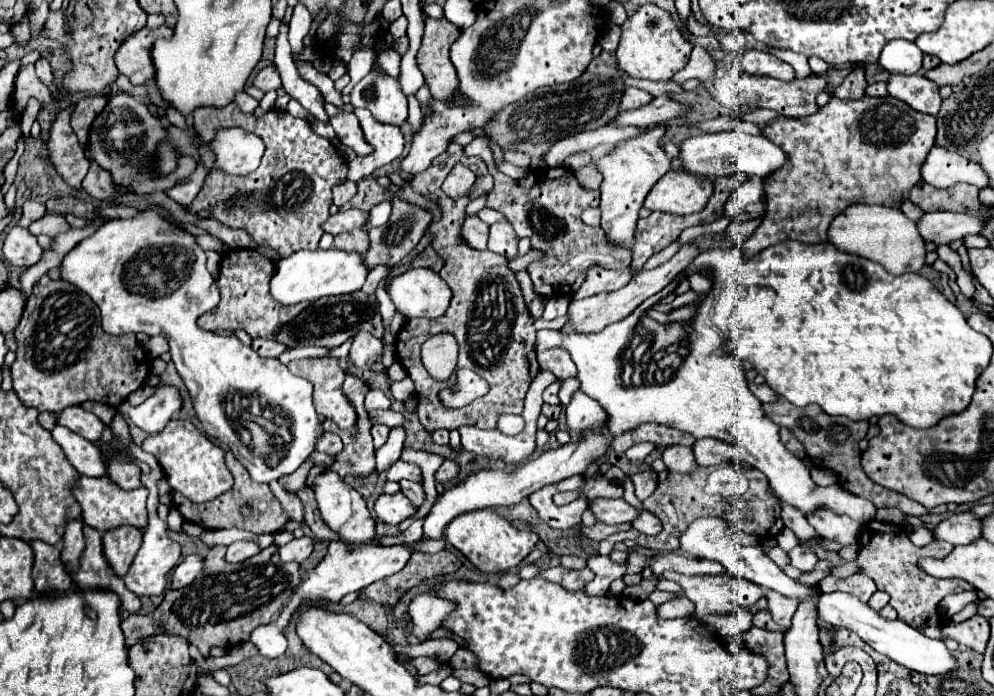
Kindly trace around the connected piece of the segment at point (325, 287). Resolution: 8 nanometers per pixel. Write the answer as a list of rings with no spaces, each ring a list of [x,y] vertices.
[[[316,249],[316,251],[298,251],[290,257],[284,257],[276,263],[276,273],[270,281],[272,297],[282,305],[296,305],[300,301],[316,301],[328,295],[346,295],[362,289],[370,269],[356,251],[344,249]]]

